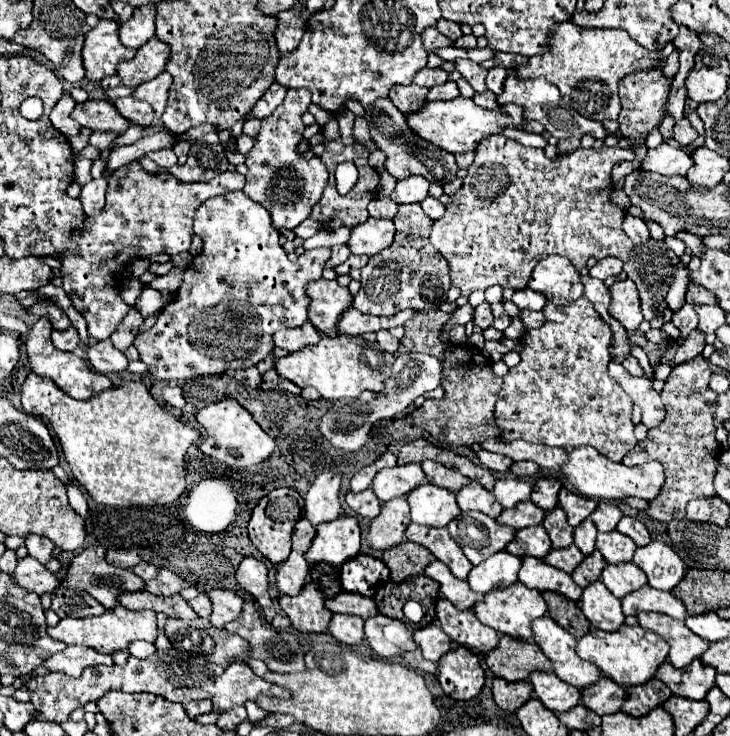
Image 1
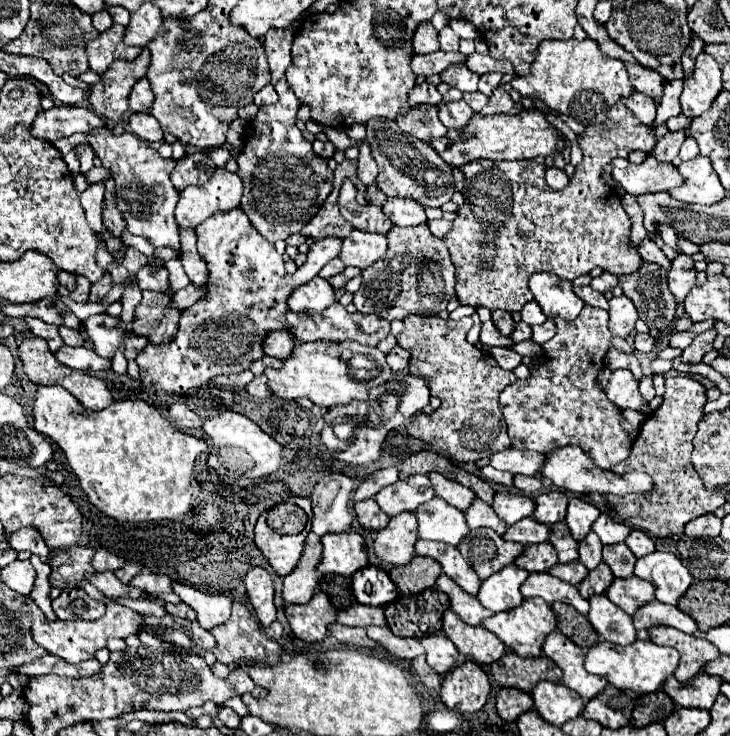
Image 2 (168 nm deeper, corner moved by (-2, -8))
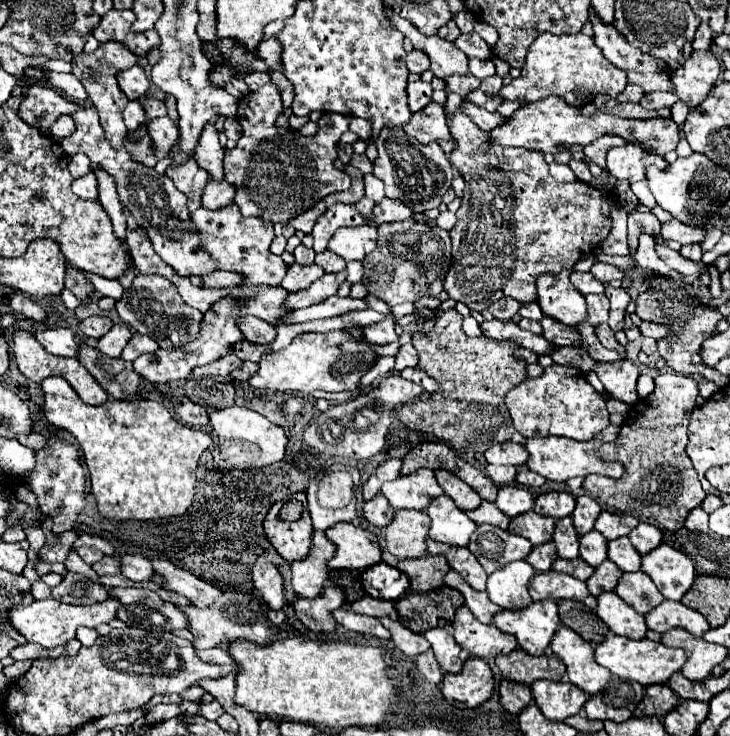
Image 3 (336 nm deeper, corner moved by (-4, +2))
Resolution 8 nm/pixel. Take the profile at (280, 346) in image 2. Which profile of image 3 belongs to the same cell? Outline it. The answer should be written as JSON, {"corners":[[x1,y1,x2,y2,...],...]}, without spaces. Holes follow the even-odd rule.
{"corners":[[242,316,242,322,238,322,238,326,242,326,246,340,254,344,270,344,276,338,276,326,270,326,268,322,262,322,254,316]]}

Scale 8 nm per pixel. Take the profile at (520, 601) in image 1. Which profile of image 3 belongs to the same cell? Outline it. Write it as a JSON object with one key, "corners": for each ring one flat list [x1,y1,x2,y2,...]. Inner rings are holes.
{"corners":[[554,600,532,602,524,610,500,610,492,624,508,634,514,634,520,648,532,656,544,654,554,632,560,628,558,606]]}

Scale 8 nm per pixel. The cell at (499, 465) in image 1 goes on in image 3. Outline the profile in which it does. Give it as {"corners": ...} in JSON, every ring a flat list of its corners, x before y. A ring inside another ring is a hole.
{"corners":[[488,464,486,466,486,474,492,478,492,482,496,486,506,486,506,484,514,484,516,482,516,468,506,464,506,466,494,466,494,464]]}

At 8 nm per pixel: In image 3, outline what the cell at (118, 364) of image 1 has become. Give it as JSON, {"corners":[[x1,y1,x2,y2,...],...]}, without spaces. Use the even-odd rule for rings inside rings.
{"corners":[[46,328,44,332,36,332,38,342,54,356,76,358,80,350,78,336,68,328]]}

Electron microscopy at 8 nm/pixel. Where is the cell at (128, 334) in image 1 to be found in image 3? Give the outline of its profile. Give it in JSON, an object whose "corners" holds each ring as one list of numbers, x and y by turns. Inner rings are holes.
{"corners":[[134,334,132,340,126,344,126,348,122,350,122,358,134,362,140,354,154,352,154,350,158,350,158,342,154,342,154,338,146,338,142,334]]}

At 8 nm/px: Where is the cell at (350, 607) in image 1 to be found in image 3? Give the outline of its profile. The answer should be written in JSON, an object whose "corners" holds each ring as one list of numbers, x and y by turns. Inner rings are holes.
{"corners":[[366,596,366,598,360,598,352,604,346,604,344,608,350,612,356,612,356,614,366,614,366,616,374,616,374,618,386,616,386,618,398,620,398,612,394,610,394,602,388,602,388,600,376,600,376,598]]}

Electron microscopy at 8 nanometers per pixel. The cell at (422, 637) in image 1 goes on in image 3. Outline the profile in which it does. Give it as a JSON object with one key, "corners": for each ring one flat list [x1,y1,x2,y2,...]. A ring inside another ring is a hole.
{"corners":[[432,628,428,632,424,632,426,640,430,642,434,656,438,660,438,664,446,670,446,672,460,672,462,670,462,660,460,660,460,646,454,640,454,636,448,632,448,628]]}

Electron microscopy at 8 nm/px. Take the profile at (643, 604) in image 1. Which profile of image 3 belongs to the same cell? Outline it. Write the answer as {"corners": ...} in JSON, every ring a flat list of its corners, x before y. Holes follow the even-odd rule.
{"corners":[[664,600,662,606,656,606,644,618,646,618,646,626,660,634,670,628,682,626,690,634,702,636,710,628,710,624,706,622,706,618,700,612,684,606,682,602,672,602,672,600]]}

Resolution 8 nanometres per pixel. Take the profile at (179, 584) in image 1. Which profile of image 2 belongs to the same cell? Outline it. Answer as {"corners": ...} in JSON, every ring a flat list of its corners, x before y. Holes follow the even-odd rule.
{"corners":[[142,568,142,574,132,580,132,586,146,590,150,594,162,594,162,592,172,592,172,580,164,574,154,574]]}

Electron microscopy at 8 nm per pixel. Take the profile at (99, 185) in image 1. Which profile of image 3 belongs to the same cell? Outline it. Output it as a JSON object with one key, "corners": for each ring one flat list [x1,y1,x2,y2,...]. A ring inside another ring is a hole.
{"corners":[[94,172,78,178,74,184,72,184,72,192,80,198,86,198,86,200,96,200,98,198,98,180,94,176]]}

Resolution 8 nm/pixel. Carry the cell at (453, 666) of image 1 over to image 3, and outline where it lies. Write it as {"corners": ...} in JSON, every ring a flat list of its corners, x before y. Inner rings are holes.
{"corners":[[468,658,462,666,462,672,458,674,444,674,444,682,442,682,442,694,450,704,464,704,466,708,476,708,482,702,486,702,492,696,494,690,494,678,492,678,492,670,490,666,482,660,482,658]]}

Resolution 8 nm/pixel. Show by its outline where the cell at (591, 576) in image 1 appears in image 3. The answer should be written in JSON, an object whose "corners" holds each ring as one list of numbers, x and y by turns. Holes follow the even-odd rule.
{"corners":[[604,560,604,562,594,570,594,574,586,580,588,592,590,592,592,596,598,596,598,594,604,592,604,590,614,590,620,576,622,576,622,570,618,570,618,566,614,566,614,562]]}

